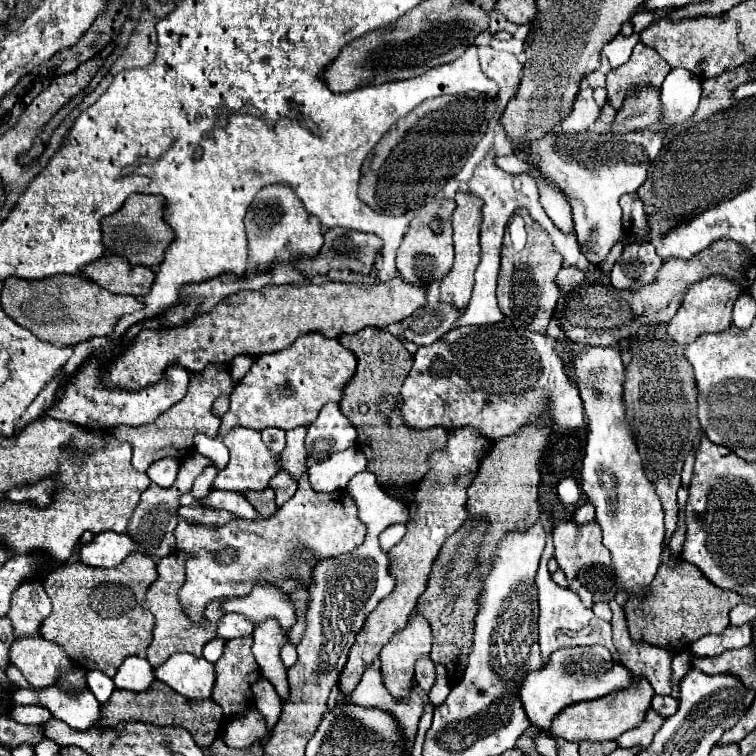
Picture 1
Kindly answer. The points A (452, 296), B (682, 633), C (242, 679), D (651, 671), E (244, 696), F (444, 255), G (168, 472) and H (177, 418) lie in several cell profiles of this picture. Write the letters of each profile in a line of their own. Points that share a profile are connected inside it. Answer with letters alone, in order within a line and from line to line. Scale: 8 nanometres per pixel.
A
B
C E
D
F
G
H

